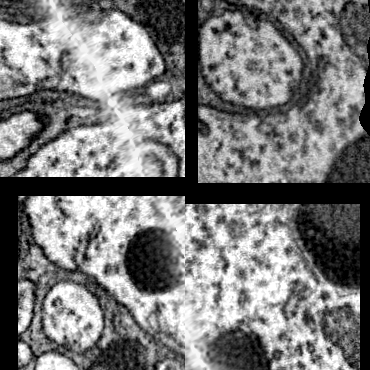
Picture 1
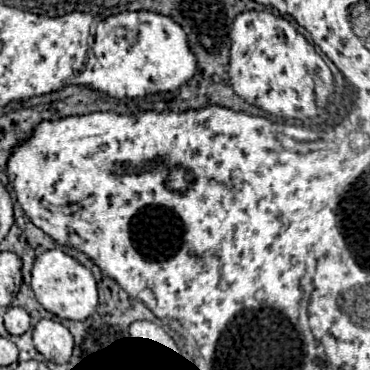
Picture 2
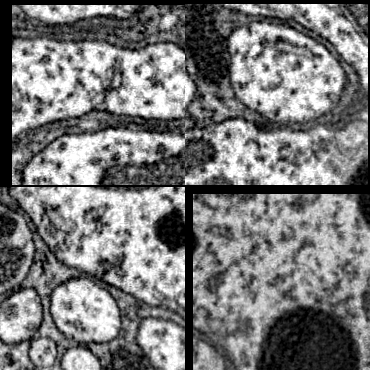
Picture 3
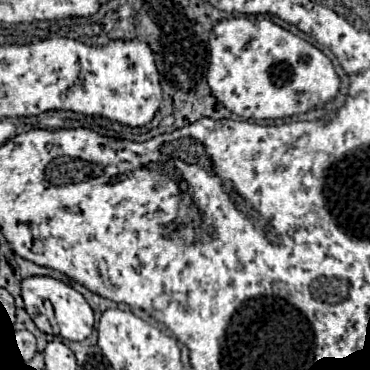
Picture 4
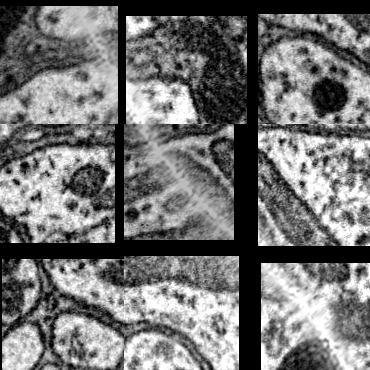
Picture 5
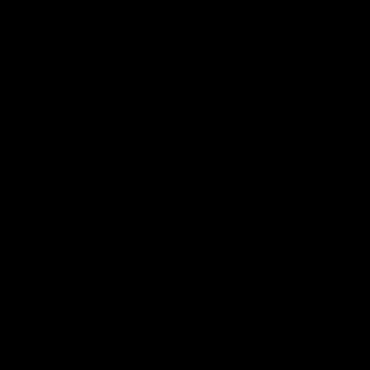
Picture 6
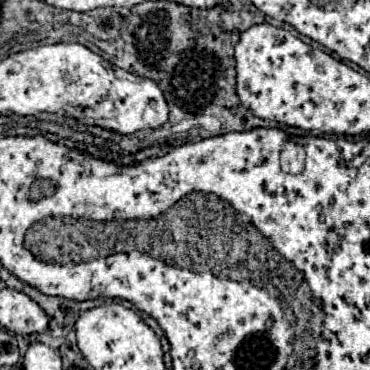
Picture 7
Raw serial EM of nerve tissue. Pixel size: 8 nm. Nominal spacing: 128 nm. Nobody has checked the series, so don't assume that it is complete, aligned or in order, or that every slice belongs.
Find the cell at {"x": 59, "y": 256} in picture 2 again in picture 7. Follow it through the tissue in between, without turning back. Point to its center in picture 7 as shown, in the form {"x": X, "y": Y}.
{"x": 17, "y": 312}

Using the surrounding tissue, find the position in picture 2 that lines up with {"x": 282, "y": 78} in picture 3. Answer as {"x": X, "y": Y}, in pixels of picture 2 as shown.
{"x": 279, "y": 73}

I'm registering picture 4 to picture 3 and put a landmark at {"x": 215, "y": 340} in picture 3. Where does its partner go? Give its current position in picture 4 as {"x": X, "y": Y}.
{"x": 178, "y": 332}

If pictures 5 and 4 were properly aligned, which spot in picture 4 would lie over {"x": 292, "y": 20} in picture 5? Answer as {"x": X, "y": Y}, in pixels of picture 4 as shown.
{"x": 241, "y": 2}

